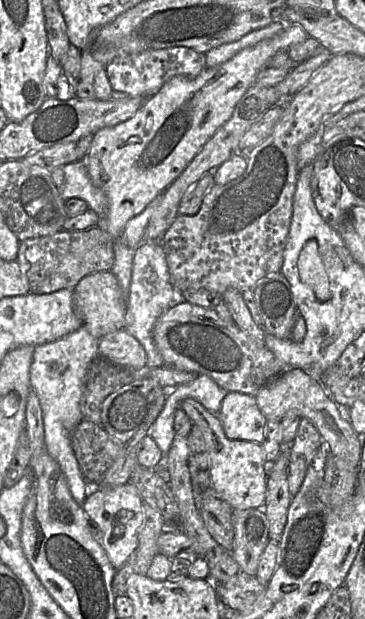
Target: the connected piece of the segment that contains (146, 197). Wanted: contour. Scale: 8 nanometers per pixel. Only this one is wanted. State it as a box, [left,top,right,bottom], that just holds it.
[83,24,309,239]

